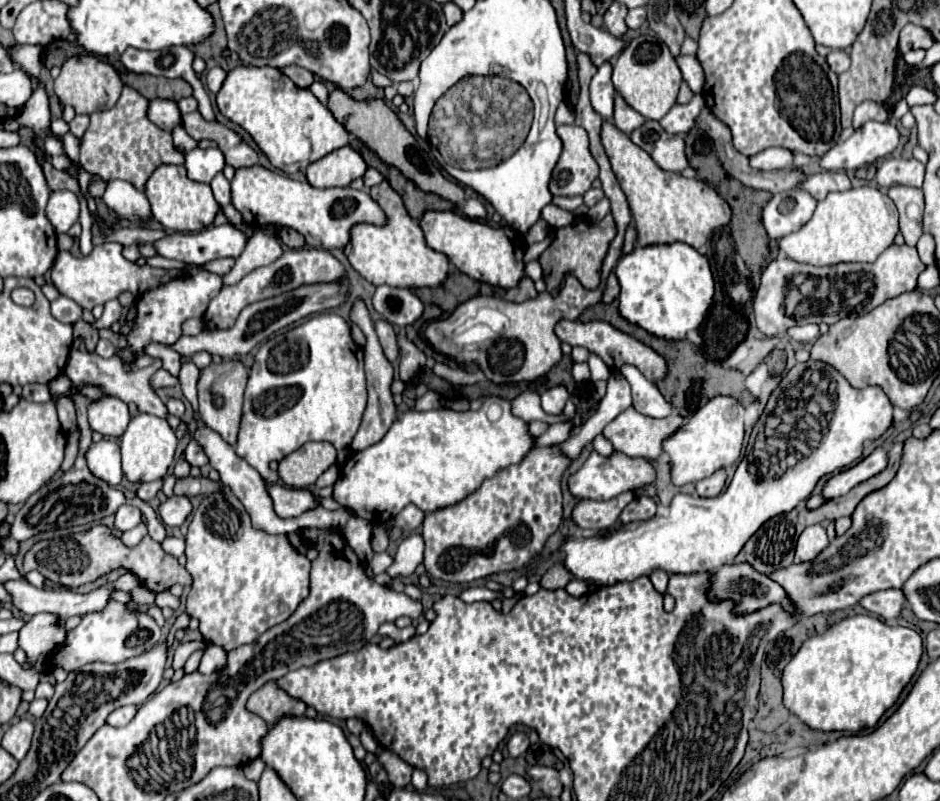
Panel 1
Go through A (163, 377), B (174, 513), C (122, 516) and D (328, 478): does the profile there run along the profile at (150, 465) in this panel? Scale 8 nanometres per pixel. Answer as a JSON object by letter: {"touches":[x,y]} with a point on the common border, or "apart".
{"A":"apart","B":"apart","C":"apart","D":"apart"}

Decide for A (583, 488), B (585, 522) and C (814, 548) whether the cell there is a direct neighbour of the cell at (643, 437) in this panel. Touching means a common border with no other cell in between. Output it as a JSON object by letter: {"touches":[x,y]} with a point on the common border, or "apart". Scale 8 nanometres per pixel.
{"A":{"touches":[629,455]},"B":"apart","C":"apart"}

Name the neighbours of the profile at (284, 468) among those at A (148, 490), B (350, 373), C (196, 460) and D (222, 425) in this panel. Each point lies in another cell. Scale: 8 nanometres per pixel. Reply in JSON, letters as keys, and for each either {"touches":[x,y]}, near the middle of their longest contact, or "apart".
{"A":"apart","B":{"touches":[308,442]},"C":"apart","D":"apart"}

